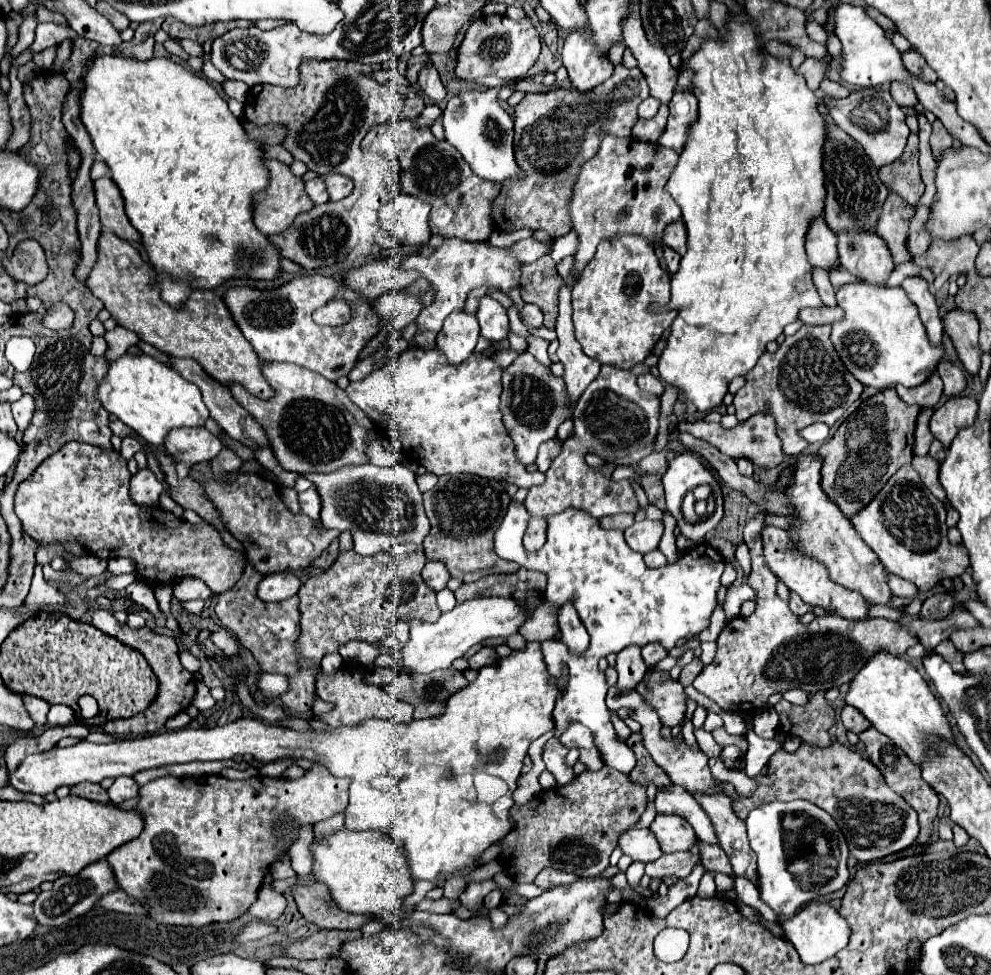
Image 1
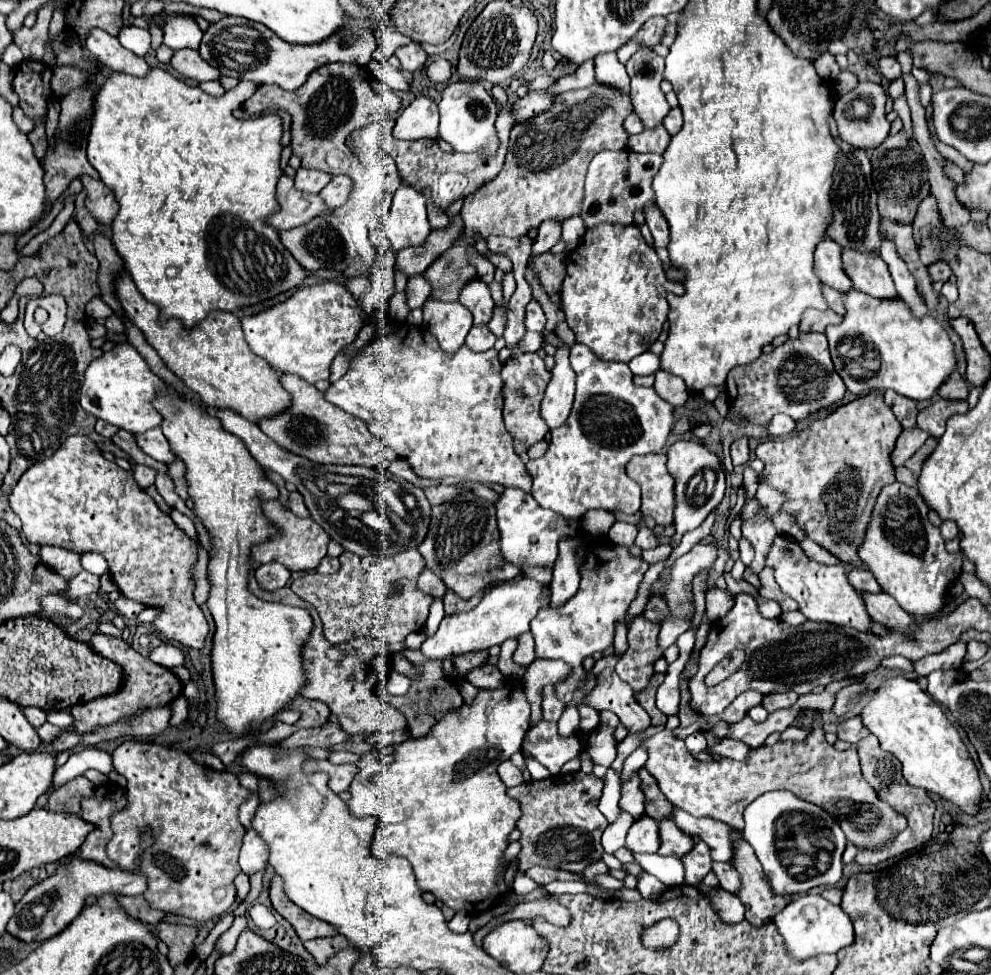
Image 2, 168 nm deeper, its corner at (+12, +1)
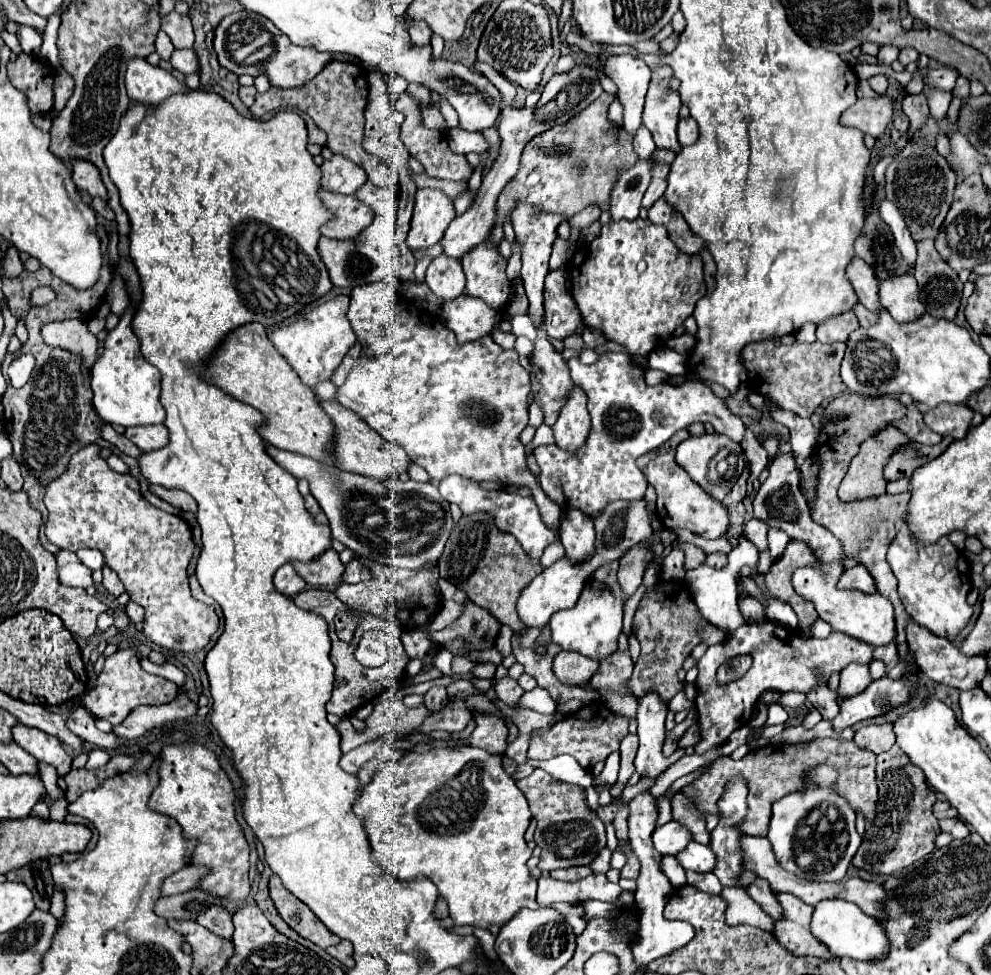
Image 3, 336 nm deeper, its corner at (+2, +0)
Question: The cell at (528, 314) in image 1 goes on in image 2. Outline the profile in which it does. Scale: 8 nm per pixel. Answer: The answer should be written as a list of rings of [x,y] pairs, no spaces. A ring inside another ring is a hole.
[[[530,300],[530,304],[526,306],[526,328],[534,332],[542,332],[544,326],[546,326],[546,316],[542,306],[536,300]]]

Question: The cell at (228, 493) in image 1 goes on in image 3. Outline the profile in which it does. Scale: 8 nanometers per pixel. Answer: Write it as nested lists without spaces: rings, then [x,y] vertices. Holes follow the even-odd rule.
[[[334,549],[324,551],[320,557],[302,563],[302,561],[290,561],[296,569],[296,573],[314,587],[336,587],[340,583],[340,575],[344,571],[342,561],[338,559],[338,553]]]

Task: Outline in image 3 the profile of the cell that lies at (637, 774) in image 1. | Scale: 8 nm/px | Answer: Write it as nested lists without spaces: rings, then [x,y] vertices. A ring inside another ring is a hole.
[[[676,791],[676,793],[672,795],[670,805],[672,805],[672,819],[678,821],[680,825],[684,825],[698,843],[708,845],[710,833],[706,833],[704,815],[700,815],[700,813],[696,811],[696,807],[690,803],[690,799],[684,797],[684,793]]]

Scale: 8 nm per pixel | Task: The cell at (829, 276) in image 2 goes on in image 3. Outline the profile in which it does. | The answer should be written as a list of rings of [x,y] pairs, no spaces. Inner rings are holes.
[[[854,257],[848,263],[846,277],[854,287],[854,293],[856,293],[858,301],[866,309],[870,309],[870,311],[882,309],[882,305],[878,301],[878,281],[876,281],[876,275],[874,275],[874,271],[868,263],[864,263],[860,257]]]

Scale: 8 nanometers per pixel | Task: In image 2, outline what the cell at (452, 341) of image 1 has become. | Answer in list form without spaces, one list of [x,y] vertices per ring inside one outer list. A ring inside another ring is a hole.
[[[428,298],[424,304],[424,326],[432,332],[440,344],[440,348],[448,354],[456,352],[466,334],[470,332],[472,314],[460,302],[440,302]]]

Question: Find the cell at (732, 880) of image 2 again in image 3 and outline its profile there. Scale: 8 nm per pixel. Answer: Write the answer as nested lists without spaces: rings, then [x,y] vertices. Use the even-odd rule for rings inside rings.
[[[758,877],[756,881],[752,881],[752,883],[746,887],[746,893],[748,893],[748,897],[754,899],[772,919],[774,919],[774,917],[776,917],[776,919],[782,917],[782,907],[780,907],[780,903],[776,901],[774,891],[770,889],[768,881],[764,881],[764,879]]]

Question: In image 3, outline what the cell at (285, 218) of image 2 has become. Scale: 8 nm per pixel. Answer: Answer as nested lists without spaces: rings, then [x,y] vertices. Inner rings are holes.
[[[320,189],[318,197],[322,205],[332,213],[332,221],[320,227],[320,233],[324,237],[352,239],[372,221],[372,211],[352,195],[340,195]]]

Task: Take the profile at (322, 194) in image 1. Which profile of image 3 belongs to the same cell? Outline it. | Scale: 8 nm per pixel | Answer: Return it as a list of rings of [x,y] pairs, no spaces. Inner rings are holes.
[[[334,155],[330,161],[324,161],[320,165],[322,169],[322,181],[320,187],[326,191],[336,191],[344,195],[354,195],[360,185],[366,183],[366,173],[346,157]]]

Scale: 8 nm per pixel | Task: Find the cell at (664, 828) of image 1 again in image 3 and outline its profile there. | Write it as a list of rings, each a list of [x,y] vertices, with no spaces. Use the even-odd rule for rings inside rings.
[[[690,841],[686,845],[686,849],[682,849],[676,855],[676,859],[684,869],[692,869],[692,871],[698,871],[698,873],[712,871],[714,863],[716,863],[716,855],[712,853],[712,849],[708,845],[700,845],[696,841]]]

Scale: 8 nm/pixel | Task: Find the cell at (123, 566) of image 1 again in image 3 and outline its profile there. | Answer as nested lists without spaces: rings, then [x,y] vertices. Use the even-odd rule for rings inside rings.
[[[80,549],[76,555],[78,555],[78,559],[80,559],[88,569],[92,569],[92,571],[104,567],[104,555],[102,555],[98,549]]]

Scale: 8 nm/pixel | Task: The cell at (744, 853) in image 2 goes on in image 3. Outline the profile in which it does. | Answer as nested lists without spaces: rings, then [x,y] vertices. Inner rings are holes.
[[[776,893],[776,897],[784,907],[784,917],[780,921],[774,921],[772,935],[776,937],[776,941],[780,941],[782,947],[796,955],[816,955],[826,959],[832,957],[828,949],[810,933],[808,925],[812,917],[812,907],[804,905],[804,901],[788,893]]]

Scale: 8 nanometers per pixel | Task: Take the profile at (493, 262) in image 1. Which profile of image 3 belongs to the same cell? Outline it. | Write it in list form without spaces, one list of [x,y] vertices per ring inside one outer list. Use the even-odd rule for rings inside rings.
[[[588,205],[586,209],[574,213],[574,215],[568,219],[568,221],[570,221],[570,229],[582,231],[582,229],[590,227],[598,217],[600,217],[600,209],[598,209],[596,205]]]

